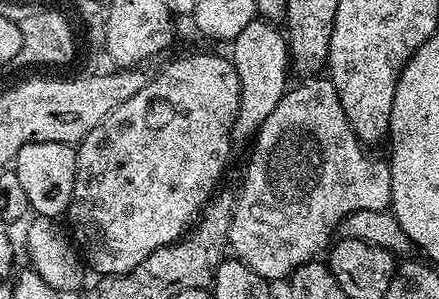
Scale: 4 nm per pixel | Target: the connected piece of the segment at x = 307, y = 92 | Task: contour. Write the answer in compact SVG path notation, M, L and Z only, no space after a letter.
M311 76L300 82L303 82L300 86L292 85L277 108L269 112L265 124L261 124L253 139L251 159L243 174L243 187L237 190L229 228L230 253L253 268L257 276L268 280L290 279L298 266L318 259L322 255L319 253L328 249L338 231L339 221L345 216L362 210L385 210L393 202L388 159L374 158L363 151L366 150L364 143L349 124L330 77Z

